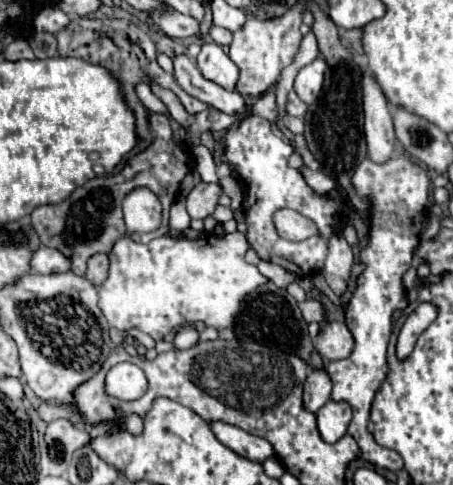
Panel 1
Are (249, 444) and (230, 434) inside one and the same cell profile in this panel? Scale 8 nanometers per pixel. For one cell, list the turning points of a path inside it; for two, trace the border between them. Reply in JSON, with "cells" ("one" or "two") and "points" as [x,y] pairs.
{"cells":"one","points":[[241,434]]}

